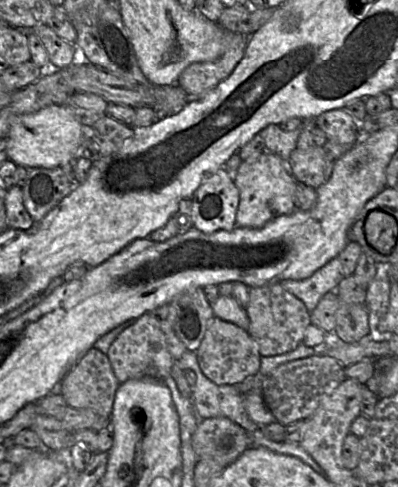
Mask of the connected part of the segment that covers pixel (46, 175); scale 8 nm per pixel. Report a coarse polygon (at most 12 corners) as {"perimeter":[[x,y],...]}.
{"perimeter":[[61,166],[28,167],[24,206],[38,223],[73,187]]}

